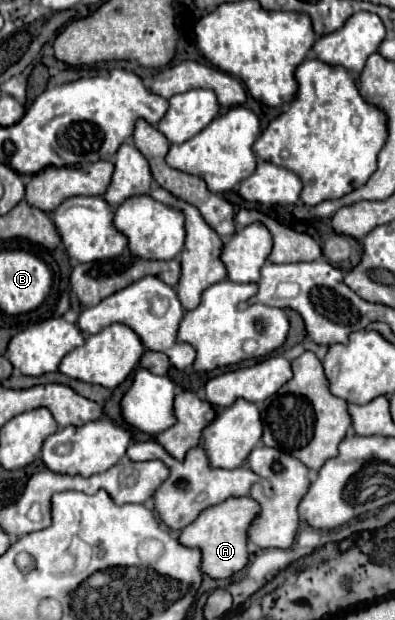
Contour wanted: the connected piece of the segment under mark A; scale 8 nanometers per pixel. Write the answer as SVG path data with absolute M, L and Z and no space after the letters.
M251 496L227 498L221 504L205 508L189 526L179 534L179 542L189 548L199 548L203 554L201 572L211 578L229 578L247 564L247 530L259 514L259 504Z

